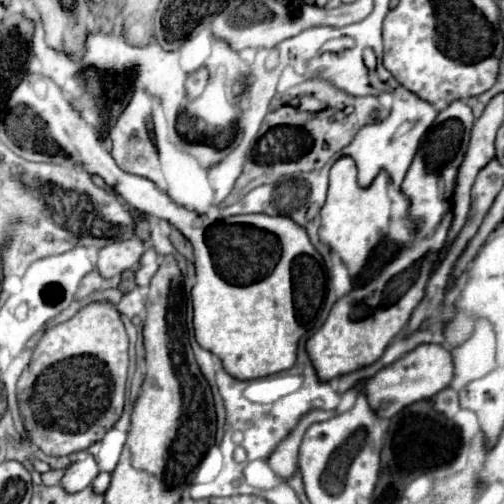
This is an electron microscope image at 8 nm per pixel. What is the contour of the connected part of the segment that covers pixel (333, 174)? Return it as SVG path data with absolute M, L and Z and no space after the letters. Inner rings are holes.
M349 156L339 158L329 172L329 192L325 206L321 208L319 238L325 246L329 246L333 252L339 254L339 258L343 260L353 278L363 272L371 250L381 242L381 238L387 236L389 210L391 210L387 186L389 178L385 172L381 172L375 178L375 184L371 184L371 188L359 188L357 168Z

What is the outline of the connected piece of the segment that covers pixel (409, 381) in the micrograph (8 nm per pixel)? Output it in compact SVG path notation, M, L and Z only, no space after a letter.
M421 344L413 352L393 362L391 366L379 370L363 386L367 388L367 398L371 400L371 408L375 408L377 416L393 418L409 404L415 404L419 400L431 400L437 392L449 386L451 378L453 378L453 360L449 350L445 350L441 344Z

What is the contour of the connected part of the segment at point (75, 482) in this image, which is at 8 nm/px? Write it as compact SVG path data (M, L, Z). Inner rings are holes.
M87 456L85 460L75 462L65 470L65 474L61 478L61 486L65 492L75 494L75 492L87 488L97 474L99 474L99 466L97 466L95 458Z

